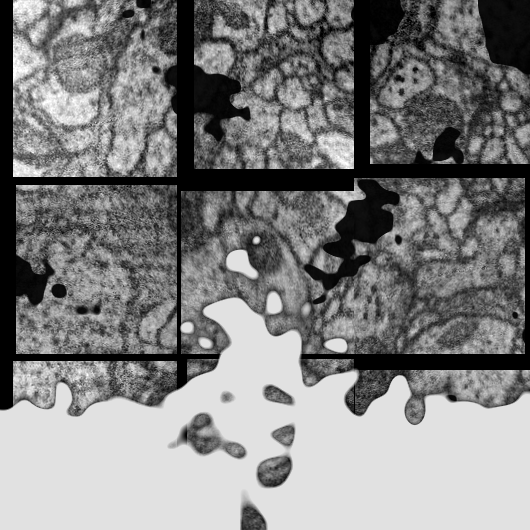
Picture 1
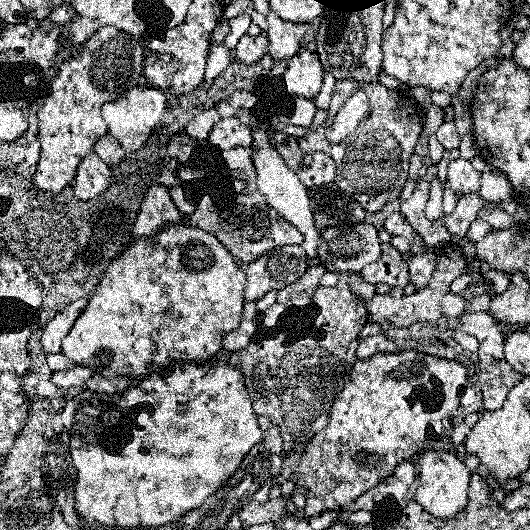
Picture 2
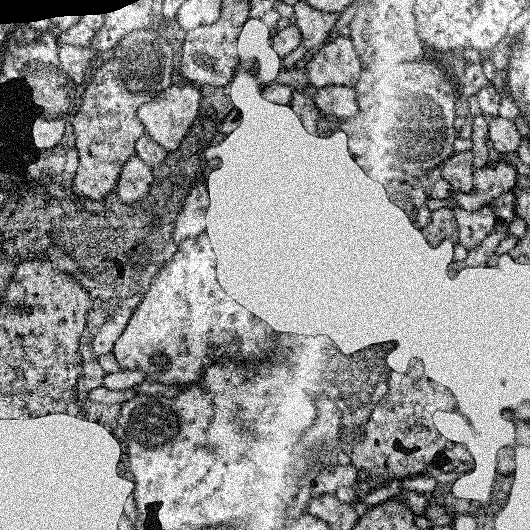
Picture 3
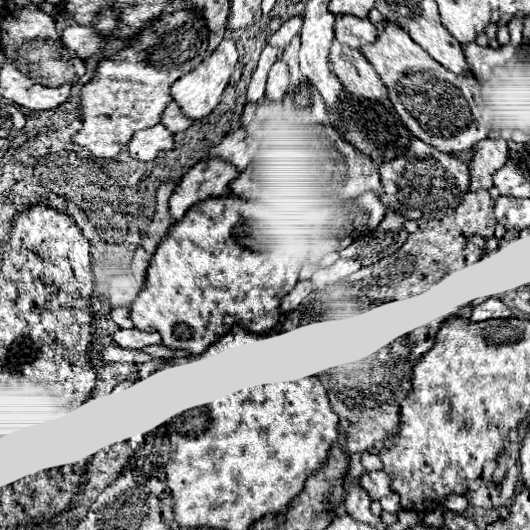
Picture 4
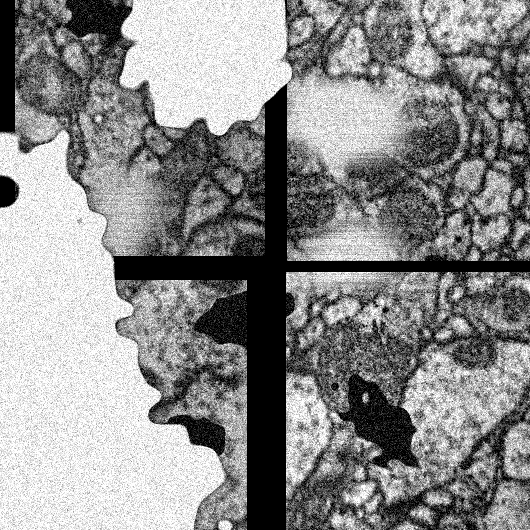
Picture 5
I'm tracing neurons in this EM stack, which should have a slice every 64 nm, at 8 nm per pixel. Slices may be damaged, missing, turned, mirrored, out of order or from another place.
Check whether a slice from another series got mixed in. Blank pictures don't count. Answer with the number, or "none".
none

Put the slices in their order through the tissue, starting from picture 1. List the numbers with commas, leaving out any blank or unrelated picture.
1, 2, 3, 5, 4

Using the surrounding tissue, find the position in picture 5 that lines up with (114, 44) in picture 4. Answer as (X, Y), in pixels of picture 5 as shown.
(95, 61)

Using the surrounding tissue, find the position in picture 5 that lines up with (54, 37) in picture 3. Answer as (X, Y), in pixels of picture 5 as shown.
(59, 30)

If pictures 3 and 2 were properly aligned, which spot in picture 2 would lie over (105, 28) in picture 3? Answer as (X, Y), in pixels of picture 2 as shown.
(75, 23)

